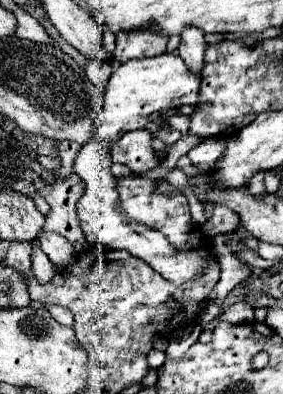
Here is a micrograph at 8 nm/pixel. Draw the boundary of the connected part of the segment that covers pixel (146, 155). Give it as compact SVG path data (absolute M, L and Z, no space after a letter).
M147 129L125 133L110 150L112 162L128 165L134 173L146 173L158 167L164 160L154 155L153 139Z

